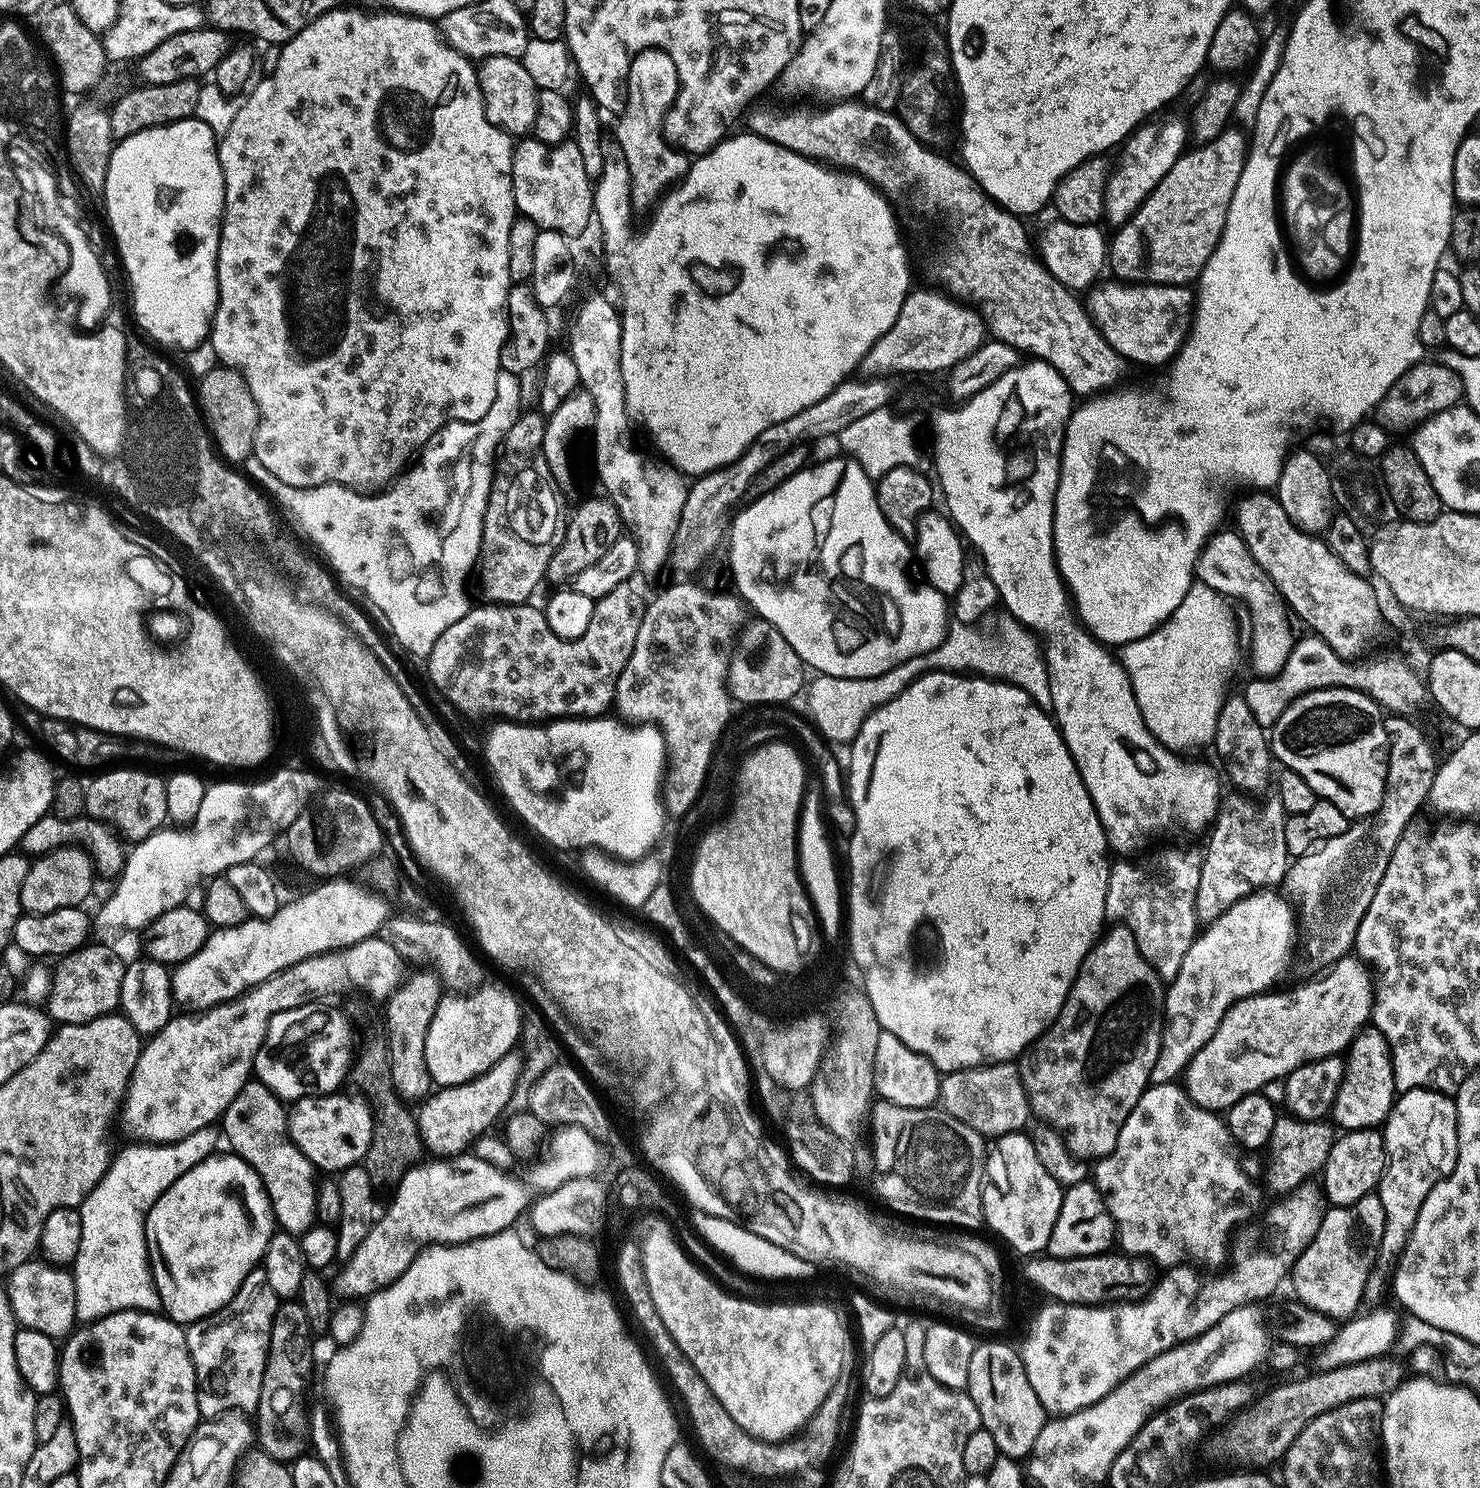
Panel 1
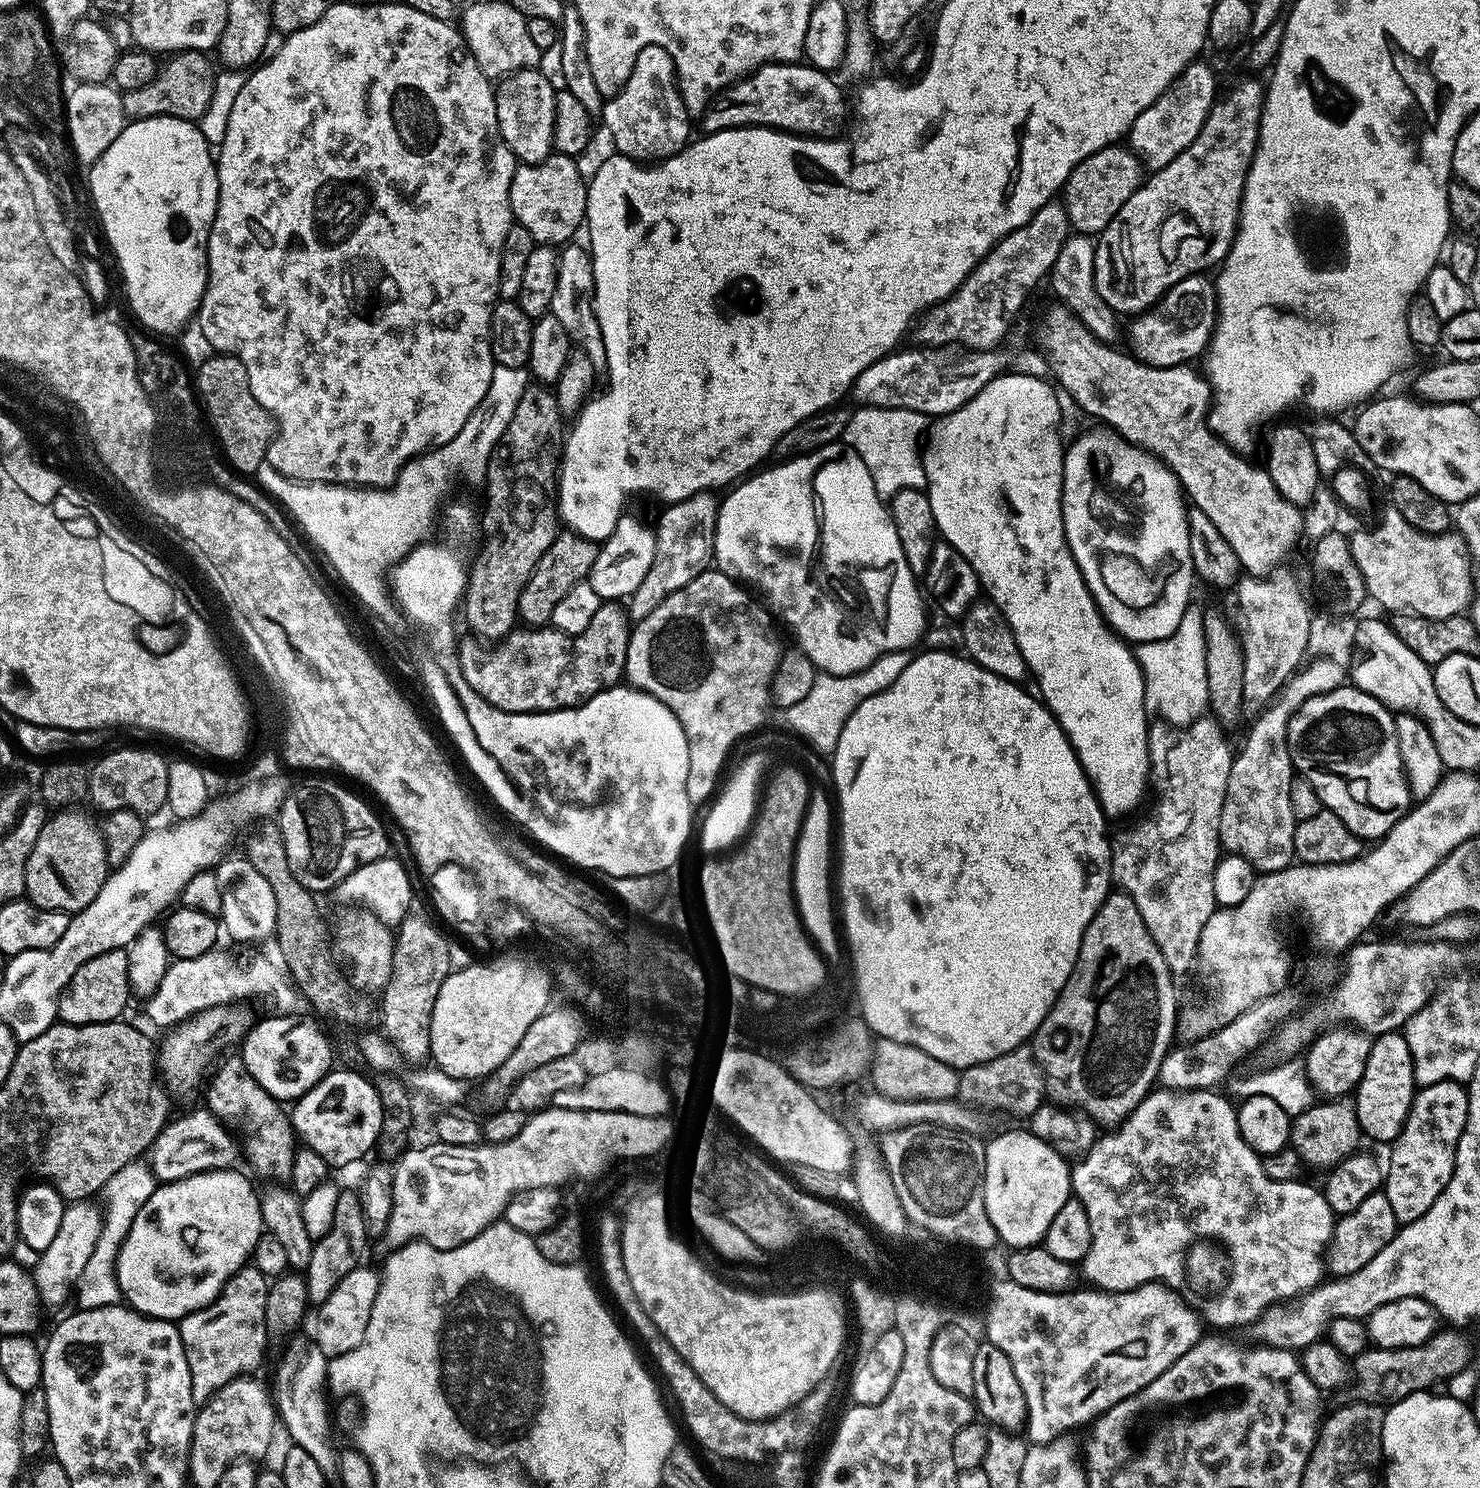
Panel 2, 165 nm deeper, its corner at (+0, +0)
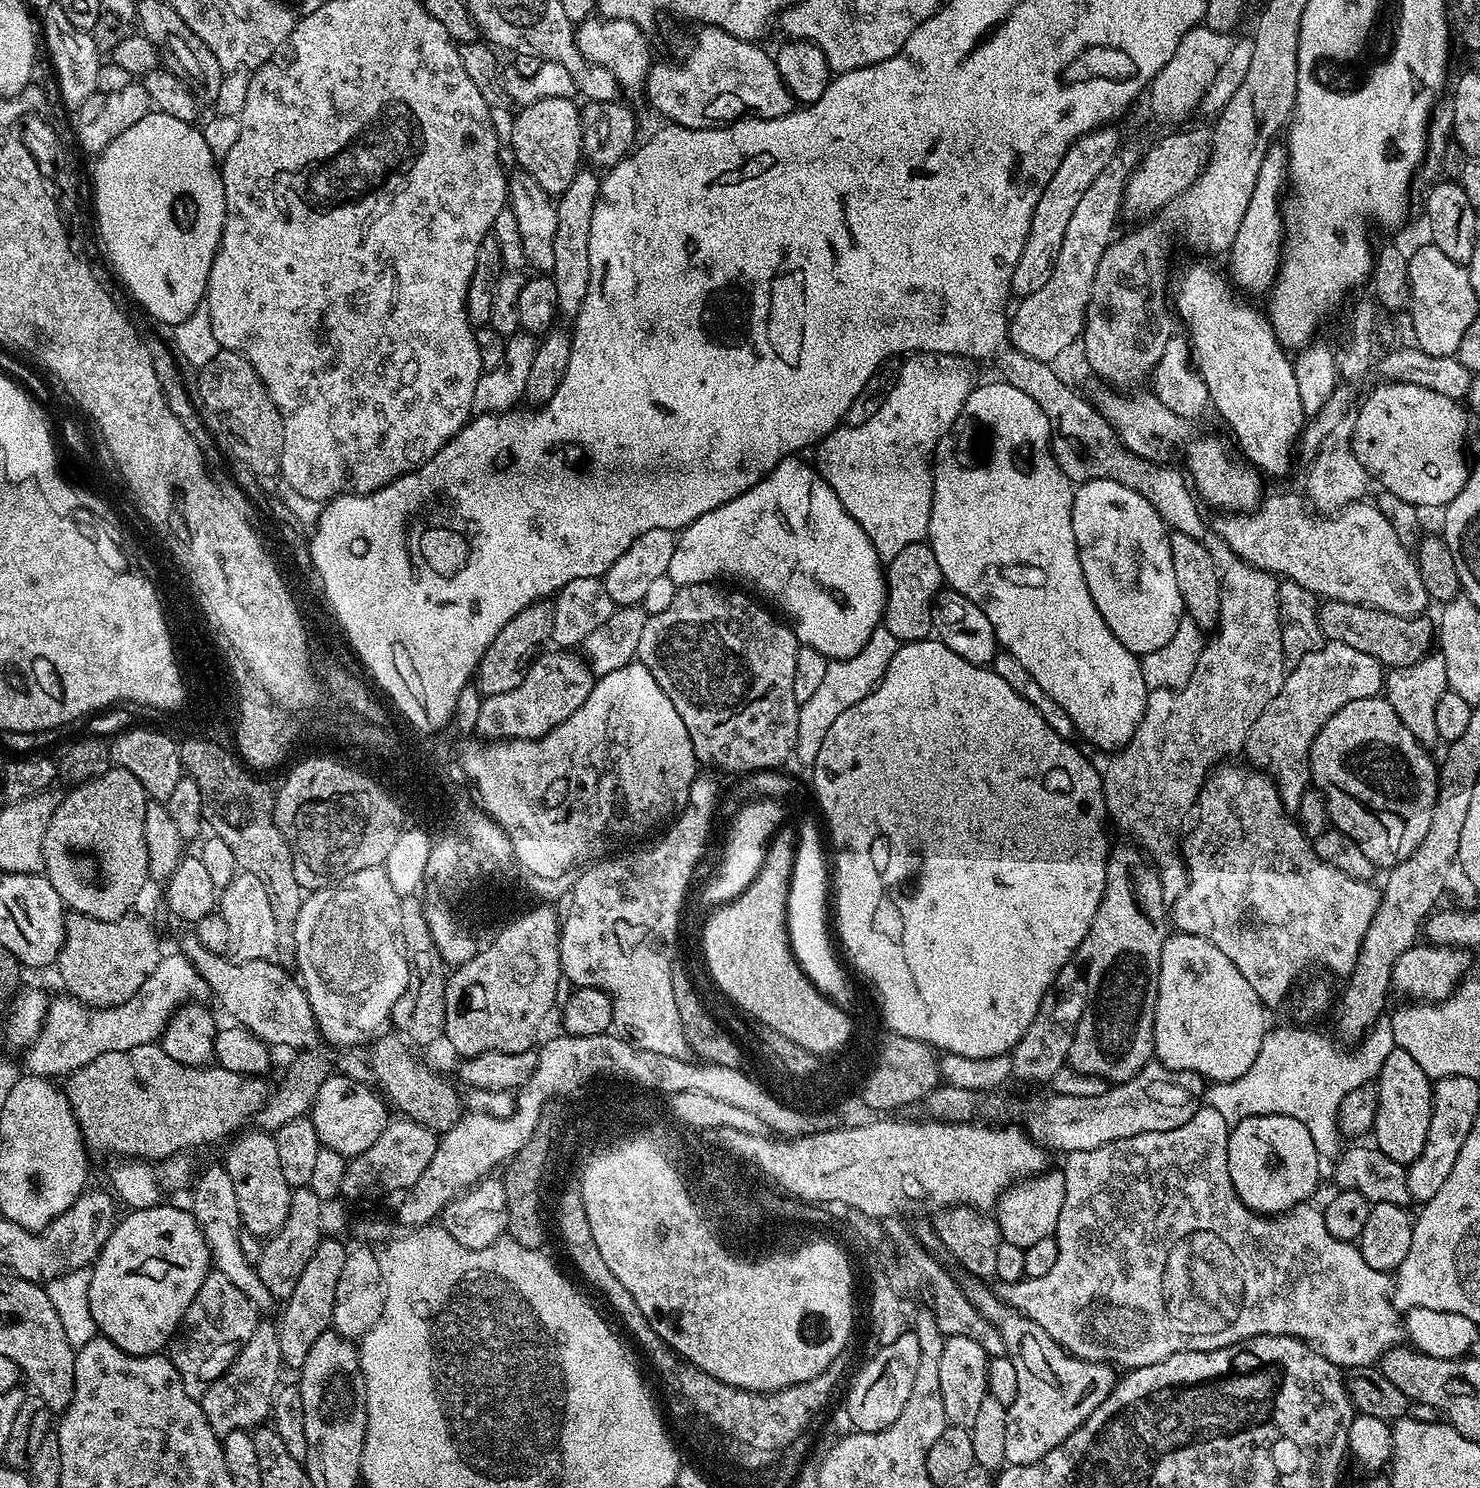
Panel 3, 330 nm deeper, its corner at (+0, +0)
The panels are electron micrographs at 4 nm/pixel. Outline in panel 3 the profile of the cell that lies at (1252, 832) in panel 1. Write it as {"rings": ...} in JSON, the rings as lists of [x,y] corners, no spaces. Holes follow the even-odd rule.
{"rings":[[[1325,642],[1318,650],[1306,654],[1302,662],[1291,665],[1290,671],[1284,677],[1282,690],[1266,706],[1266,710],[1250,726],[1250,734],[1246,738],[1242,749],[1243,755],[1248,755],[1247,763],[1253,769],[1259,770],[1269,776],[1280,791],[1280,797],[1284,807],[1294,810],[1302,802],[1305,792],[1309,791],[1312,771],[1310,770],[1310,758],[1312,743],[1322,726],[1342,706],[1350,702],[1358,702],[1358,698],[1370,698],[1371,696],[1380,696],[1386,679],[1386,669],[1384,665],[1378,663],[1370,654],[1362,654],[1362,650],[1354,650],[1354,646],[1346,646],[1339,642]]]}

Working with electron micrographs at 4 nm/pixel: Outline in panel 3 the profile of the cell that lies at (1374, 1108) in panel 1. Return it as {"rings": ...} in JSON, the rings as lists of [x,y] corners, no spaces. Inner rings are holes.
{"rings":[[[1396,1047],[1386,1058],[1386,1062],[1382,1062],[1382,1070],[1376,1075],[1374,1083],[1378,1094],[1378,1114],[1374,1118],[1374,1126],[1371,1130],[1371,1135],[1376,1136],[1375,1147],[1396,1163],[1405,1166],[1413,1164],[1418,1154],[1422,1154],[1422,1146],[1426,1146],[1426,1130],[1430,1130],[1433,1081],[1422,1070],[1422,1066],[1418,1066],[1418,1062],[1414,1062],[1414,1058],[1406,1054],[1406,1050]]]}

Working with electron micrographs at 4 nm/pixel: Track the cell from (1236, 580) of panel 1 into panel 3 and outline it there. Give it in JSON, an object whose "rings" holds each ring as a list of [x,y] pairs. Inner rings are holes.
{"rings":[[[1060,376],[1056,388],[1044,388],[1044,396],[1036,401],[1054,427],[1050,432],[1052,454],[1059,468],[1074,484],[1086,481],[1106,480],[1118,482],[1144,498],[1159,512],[1165,525],[1178,533],[1202,540],[1206,524],[1198,508],[1197,497],[1188,485],[1187,477],[1173,465],[1156,464],[1124,447],[1104,416],[1087,398],[1082,398],[1068,382]]]}

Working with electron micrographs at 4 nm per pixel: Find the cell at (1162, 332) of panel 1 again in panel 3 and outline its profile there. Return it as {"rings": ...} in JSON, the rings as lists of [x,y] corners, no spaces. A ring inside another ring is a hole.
{"rings":[[[1280,142],[1273,143],[1266,150],[1266,158],[1262,158],[1262,167],[1258,169],[1258,183],[1250,197],[1250,206],[1246,208],[1246,218],[1242,218],[1242,226],[1238,226],[1238,234],[1234,236],[1230,255],[1227,257],[1227,275],[1239,291],[1241,288],[1244,292],[1264,294],[1276,280],[1276,271],[1280,268],[1280,257],[1286,243],[1282,197],[1285,195],[1288,179],[1287,147]]]}

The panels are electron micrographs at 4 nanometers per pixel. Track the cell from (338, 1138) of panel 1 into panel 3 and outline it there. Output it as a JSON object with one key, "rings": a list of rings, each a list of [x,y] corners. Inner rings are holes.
{"rings":[[[332,1074],[322,1082],[316,1100],[312,1103],[310,1115],[314,1130],[318,1130],[321,1145],[351,1158],[362,1154],[362,1150],[370,1150],[370,1146],[378,1142],[378,1134],[386,1130],[390,1119],[387,1107],[389,1105],[382,1099],[379,1091],[352,1078]]]}

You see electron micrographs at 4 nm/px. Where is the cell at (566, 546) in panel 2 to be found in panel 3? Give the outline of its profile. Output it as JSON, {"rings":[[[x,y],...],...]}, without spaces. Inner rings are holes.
{"rings":[[[551,599],[535,600],[533,604],[526,606],[526,610],[514,614],[514,618],[510,618],[510,622],[506,622],[506,626],[498,630],[498,638],[494,638],[494,642],[480,659],[480,696],[506,694],[506,690],[514,690],[514,686],[521,684],[522,678],[526,678],[528,673],[528,665],[536,659],[538,650],[545,647],[544,643],[547,645],[551,641],[553,630],[554,603]]]}

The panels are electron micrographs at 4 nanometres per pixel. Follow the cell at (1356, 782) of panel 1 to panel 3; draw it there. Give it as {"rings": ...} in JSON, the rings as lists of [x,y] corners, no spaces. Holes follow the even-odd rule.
{"rings":[[[1380,696],[1342,706],[1312,743],[1311,783],[1326,802],[1331,827],[1354,838],[1377,869],[1387,870],[1410,858],[1430,830],[1440,773],[1428,752],[1402,726],[1394,706]]]}

